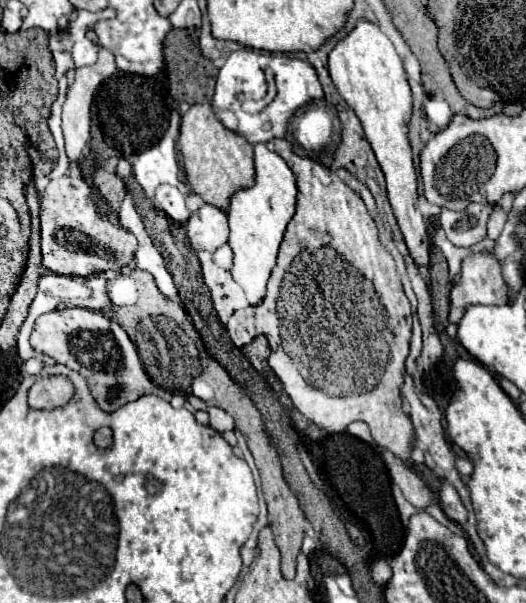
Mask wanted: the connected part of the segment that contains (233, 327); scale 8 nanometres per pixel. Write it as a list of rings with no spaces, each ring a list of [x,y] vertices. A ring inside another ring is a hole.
[[[272,139],[266,145],[270,151],[278,153],[296,175],[298,205],[280,245],[278,263],[268,281],[264,301],[236,311],[230,317],[226,331],[236,347],[249,344],[259,335],[270,339],[272,355],[268,365],[306,419],[312,419],[328,433],[340,433],[352,421],[366,421],[374,441],[406,461],[410,457],[414,427],[400,405],[400,363],[404,377],[404,359],[408,355],[412,335],[412,311],[396,273],[396,263],[380,243],[376,223],[366,211],[366,205],[358,199],[358,195],[354,195],[354,191],[350,191],[350,187],[346,187],[346,183],[342,183],[342,179],[338,179],[336,173],[308,157],[298,157],[286,139]],[[384,309],[388,311],[388,321],[398,319],[398,359],[394,359],[394,347],[390,347],[390,339],[386,339],[390,329],[386,327]]]

